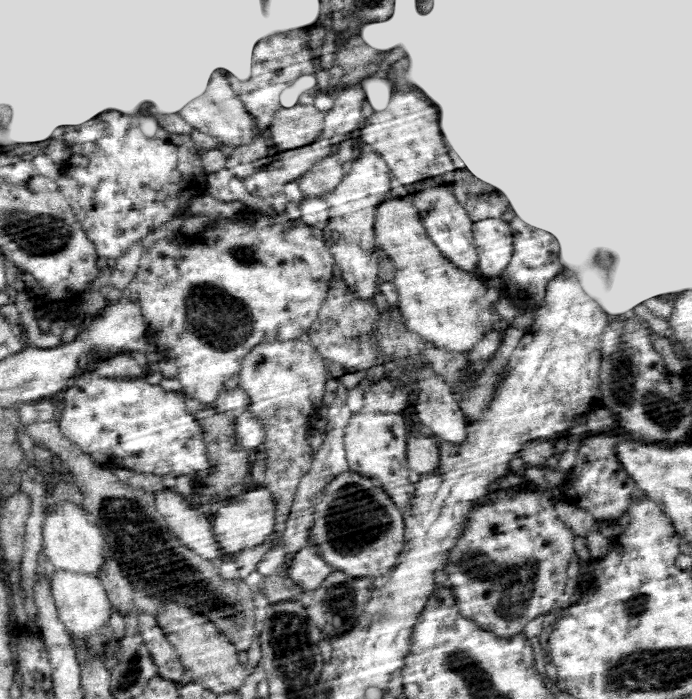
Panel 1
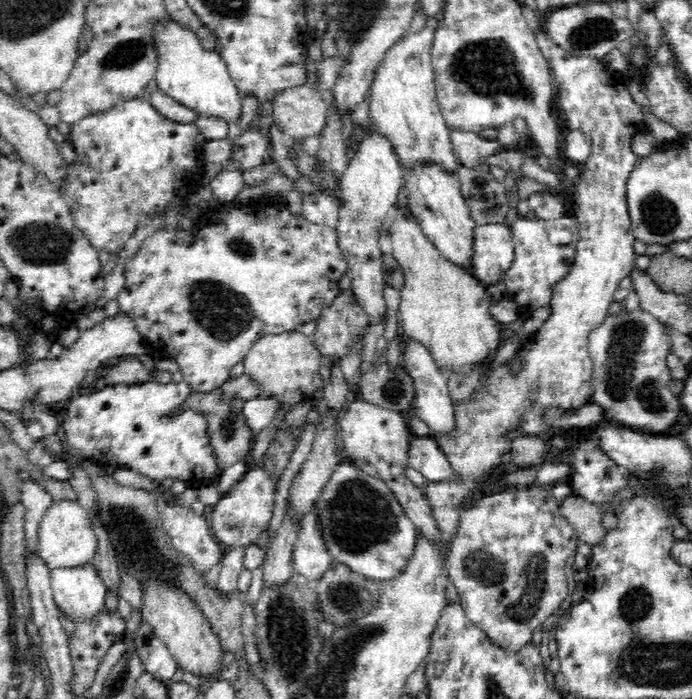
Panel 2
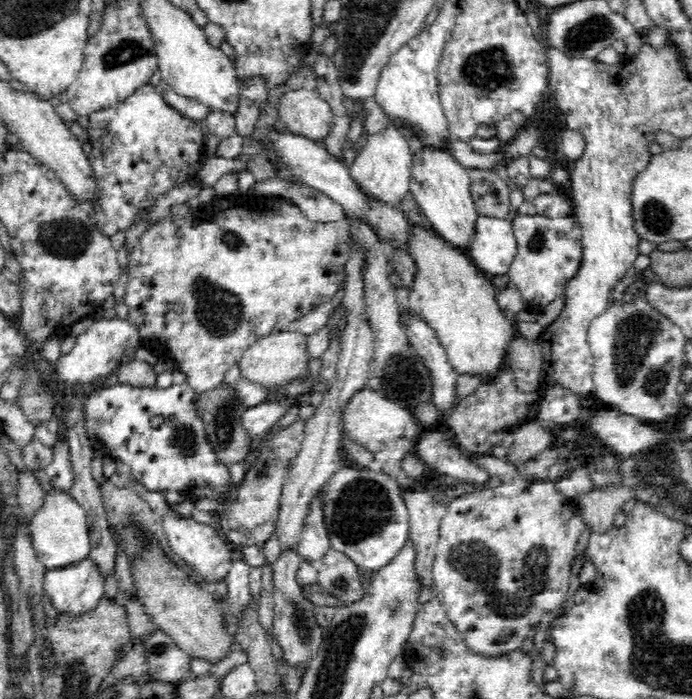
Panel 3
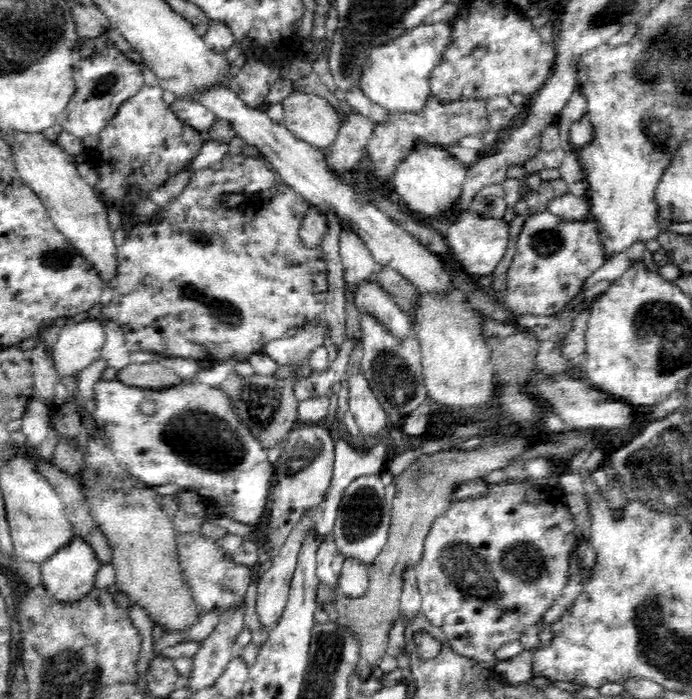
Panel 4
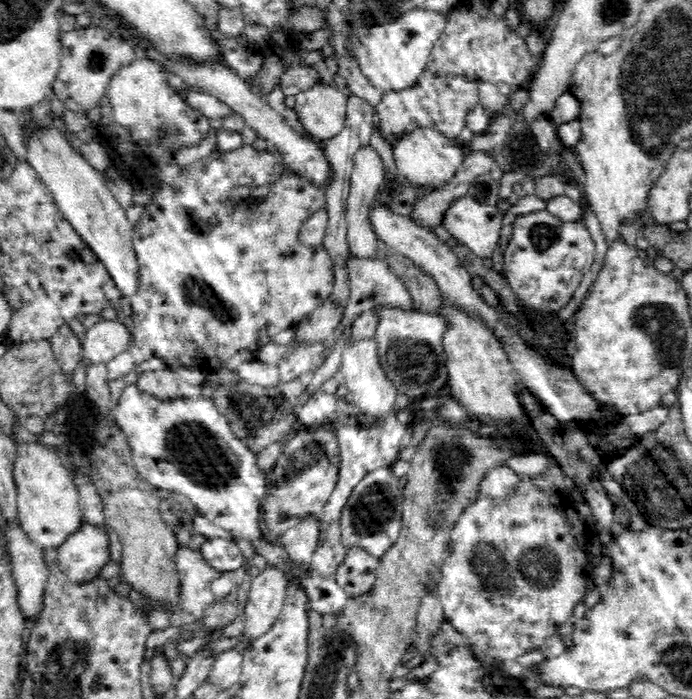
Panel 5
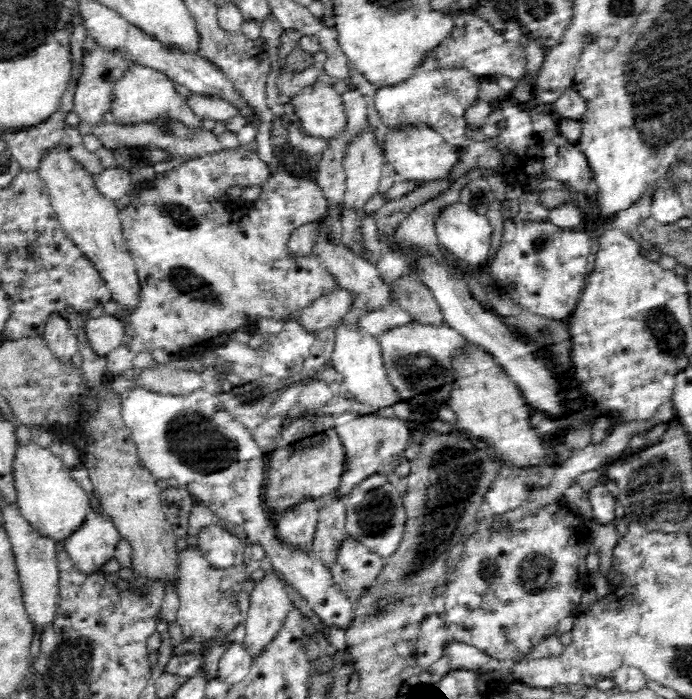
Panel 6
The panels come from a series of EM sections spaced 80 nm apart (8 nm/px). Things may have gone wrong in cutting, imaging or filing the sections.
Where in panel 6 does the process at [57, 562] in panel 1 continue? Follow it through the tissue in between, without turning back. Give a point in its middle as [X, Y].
[55, 505]

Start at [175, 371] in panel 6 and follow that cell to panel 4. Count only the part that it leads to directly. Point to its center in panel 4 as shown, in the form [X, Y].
[152, 376]

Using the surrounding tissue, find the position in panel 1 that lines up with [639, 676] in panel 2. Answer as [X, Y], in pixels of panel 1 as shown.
[644, 679]

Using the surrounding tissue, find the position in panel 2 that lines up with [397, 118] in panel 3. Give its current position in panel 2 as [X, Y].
[391, 116]

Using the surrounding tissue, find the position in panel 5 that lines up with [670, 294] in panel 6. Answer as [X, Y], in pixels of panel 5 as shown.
[672, 291]

